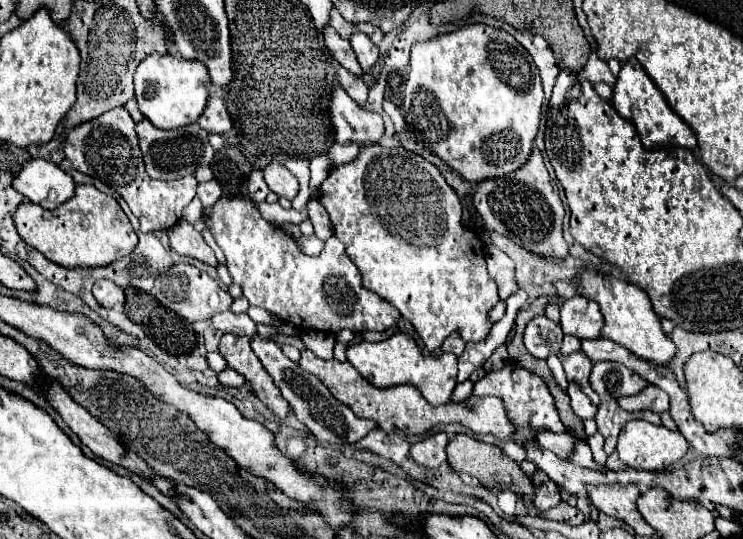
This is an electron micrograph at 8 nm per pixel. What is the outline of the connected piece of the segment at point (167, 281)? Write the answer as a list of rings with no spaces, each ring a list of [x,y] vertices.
[[[176,263],[166,273],[162,273],[152,289],[152,295],[168,309],[178,313],[180,317],[188,321],[208,321],[214,313],[226,311],[232,305],[232,297],[226,289],[220,287],[218,281],[214,281],[206,271],[200,271],[194,265],[188,263]]]

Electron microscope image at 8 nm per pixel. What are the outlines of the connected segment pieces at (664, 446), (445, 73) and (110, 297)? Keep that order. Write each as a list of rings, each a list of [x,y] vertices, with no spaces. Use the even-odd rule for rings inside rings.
[[[644,419],[628,421],[622,427],[616,447],[620,461],[632,469],[670,469],[676,461],[680,461],[688,451],[688,441],[680,435],[680,431],[670,431],[664,425],[652,425]]]
[[[472,23],[452,33],[414,43],[402,99],[406,123],[412,127],[418,141],[466,181],[478,183],[512,173],[526,163],[538,133],[544,91],[536,63],[508,31],[484,23]]]
[[[96,281],[92,287],[92,293],[102,307],[124,305],[124,301],[126,301],[124,289],[118,289],[118,285],[114,285],[112,281]]]

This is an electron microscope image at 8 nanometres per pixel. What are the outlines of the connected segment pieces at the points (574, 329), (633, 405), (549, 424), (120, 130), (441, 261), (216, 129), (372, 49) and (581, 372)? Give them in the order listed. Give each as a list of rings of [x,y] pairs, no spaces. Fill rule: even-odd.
[[[572,297],[560,305],[560,327],[566,335],[574,335],[578,339],[598,339],[602,323],[600,309],[590,299]]]
[[[648,385],[638,395],[622,397],[622,399],[618,399],[618,403],[626,411],[644,411],[644,409],[650,409],[654,413],[668,411],[668,395],[662,389],[658,389],[656,385]]]
[[[506,361],[504,369],[492,371],[484,379],[480,379],[474,385],[474,395],[476,397],[494,395],[494,397],[504,401],[504,407],[508,411],[510,421],[514,421],[514,425],[518,425],[516,443],[526,443],[526,441],[534,439],[536,433],[540,433],[538,429],[548,429],[548,431],[552,429],[554,433],[564,431],[564,425],[560,423],[556,407],[554,407],[554,397],[550,395],[546,383],[540,377],[536,377],[534,373],[522,369],[520,365],[514,365],[514,361]]]
[[[116,107],[98,119],[82,123],[72,129],[66,139],[66,159],[72,161],[74,169],[90,177],[100,179],[112,187],[138,217],[140,229],[144,233],[170,229],[182,219],[182,209],[196,197],[198,181],[194,175],[186,175],[176,181],[156,181],[144,171],[144,161],[138,145],[138,135],[134,133],[134,119],[124,107]]]
[[[362,145],[360,147],[360,153],[354,161],[346,163],[346,165],[336,165],[332,167],[330,175],[324,179],[322,183],[322,191],[320,191],[320,203],[326,207],[328,215],[330,215],[330,221],[332,221],[332,227],[334,227],[334,235],[346,245],[346,253],[348,257],[352,259],[352,263],[360,269],[362,273],[362,285],[368,289],[368,291],[374,291],[376,295],[380,295],[384,301],[390,301],[400,313],[404,319],[408,319],[414,329],[418,331],[418,335],[422,337],[422,341],[426,343],[426,349],[428,351],[434,351],[436,347],[442,345],[442,341],[452,333],[452,331],[460,331],[462,339],[464,341],[482,341],[490,327],[492,327],[492,321],[488,319],[488,311],[498,303],[498,291],[496,291],[496,283],[488,277],[488,271],[486,271],[486,261],[484,261],[484,243],[480,241],[480,237],[476,235],[474,229],[464,229],[460,217],[462,217],[462,205],[460,205],[460,199],[456,195],[456,191],[446,183],[444,175],[438,171],[438,167],[430,161],[426,161],[422,155],[416,155],[404,147],[394,147],[394,149],[388,149],[388,147],[382,147],[382,145]]]
[[[210,87],[210,99],[202,117],[198,119],[198,125],[208,133],[222,133],[222,135],[234,129],[234,123],[230,121],[230,113],[226,109],[226,101],[222,101],[220,89]]]
[[[354,29],[352,37],[350,37],[350,45],[352,45],[352,49],[354,49],[354,53],[356,53],[356,57],[358,57],[358,61],[360,61],[364,71],[368,67],[372,67],[378,61],[378,57],[380,57],[378,47],[370,41],[370,37],[366,37],[358,29]]]
[[[576,351],[572,355],[566,355],[566,357],[562,357],[562,365],[564,365],[564,371],[566,371],[568,381],[580,383],[582,391],[592,399],[594,405],[598,405],[600,403],[600,397],[588,385],[588,375],[590,375],[590,369],[592,369],[592,361],[586,359],[586,353]]]

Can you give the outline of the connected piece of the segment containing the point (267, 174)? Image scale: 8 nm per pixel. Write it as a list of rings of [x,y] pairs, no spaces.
[[[278,161],[268,163],[262,169],[262,173],[264,173],[264,181],[270,187],[270,191],[274,191],[276,195],[286,197],[286,199],[294,199],[296,197],[298,181],[282,163],[278,163]]]

